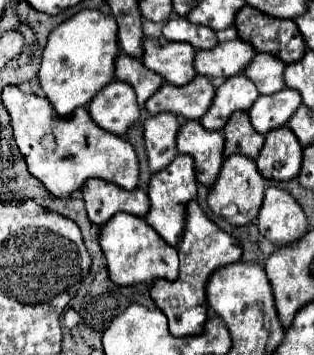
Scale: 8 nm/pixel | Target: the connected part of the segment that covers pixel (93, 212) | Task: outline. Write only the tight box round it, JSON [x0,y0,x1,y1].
[81,181,149,225]

